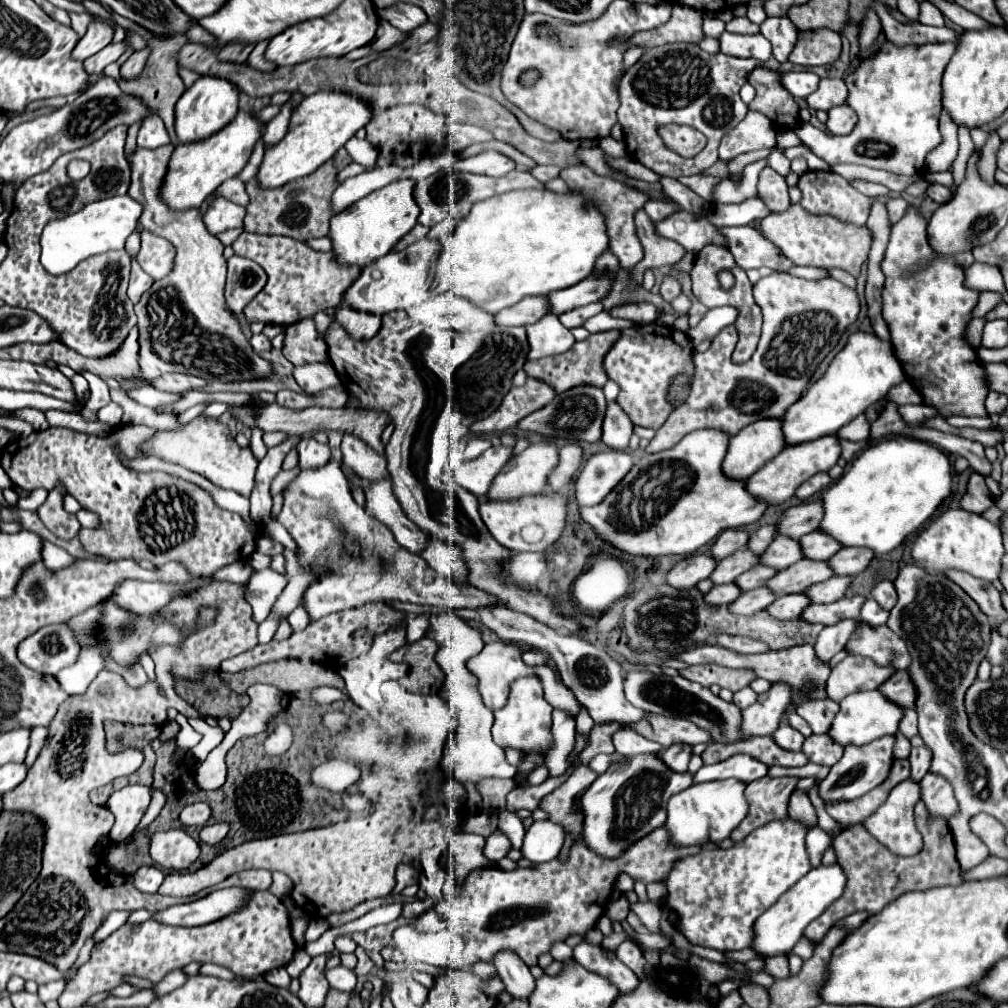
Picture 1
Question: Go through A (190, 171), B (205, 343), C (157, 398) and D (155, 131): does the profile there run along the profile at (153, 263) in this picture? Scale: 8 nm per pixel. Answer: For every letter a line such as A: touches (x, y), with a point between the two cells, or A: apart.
A: apart
B: touches (170, 244)
C: apart
D: apart

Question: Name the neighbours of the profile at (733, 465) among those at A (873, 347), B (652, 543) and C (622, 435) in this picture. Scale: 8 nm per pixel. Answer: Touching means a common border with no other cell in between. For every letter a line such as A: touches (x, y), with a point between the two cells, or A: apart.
A: touches (783, 433)
B: touches (722, 463)
C: apart

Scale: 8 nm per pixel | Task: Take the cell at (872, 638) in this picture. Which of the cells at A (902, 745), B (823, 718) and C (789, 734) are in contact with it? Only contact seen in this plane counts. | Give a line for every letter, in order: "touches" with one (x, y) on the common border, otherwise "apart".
A: apart
B: apart
C: apart

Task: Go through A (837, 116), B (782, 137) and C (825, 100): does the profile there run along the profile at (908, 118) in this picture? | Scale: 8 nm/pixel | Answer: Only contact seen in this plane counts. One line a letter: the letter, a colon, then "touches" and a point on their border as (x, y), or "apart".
A: touches (854, 125)
B: touches (798, 137)
C: touches (847, 89)

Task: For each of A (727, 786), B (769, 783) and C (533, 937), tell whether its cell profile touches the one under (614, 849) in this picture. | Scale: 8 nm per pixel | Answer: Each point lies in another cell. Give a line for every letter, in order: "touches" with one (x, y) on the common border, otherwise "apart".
A: touches (670, 797)
B: apart
C: touches (603, 856)

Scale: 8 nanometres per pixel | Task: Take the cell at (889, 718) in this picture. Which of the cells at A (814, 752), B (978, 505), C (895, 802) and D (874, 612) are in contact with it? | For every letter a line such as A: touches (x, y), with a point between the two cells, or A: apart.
A: touches (835, 740)
B: apart
C: apart
D: apart

